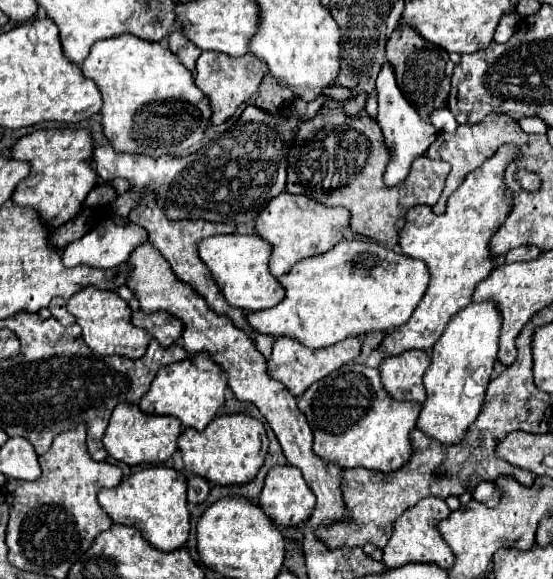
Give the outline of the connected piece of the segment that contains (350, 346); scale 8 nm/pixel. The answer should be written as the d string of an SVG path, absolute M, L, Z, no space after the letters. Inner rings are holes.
M279 337L275 339L273 343L273 351L267 359L267 373L277 379L279 383L283 383L291 395L299 397L307 391L307 387L315 381L319 381L321 377L327 377L329 373L337 371L343 363L347 361L353 361L361 351L361 339L355 337L355 339L347 339L343 343L337 343L337 345L331 345L331 347L325 347L325 349L307 349L303 347L301 343L289 339L289 337Z

